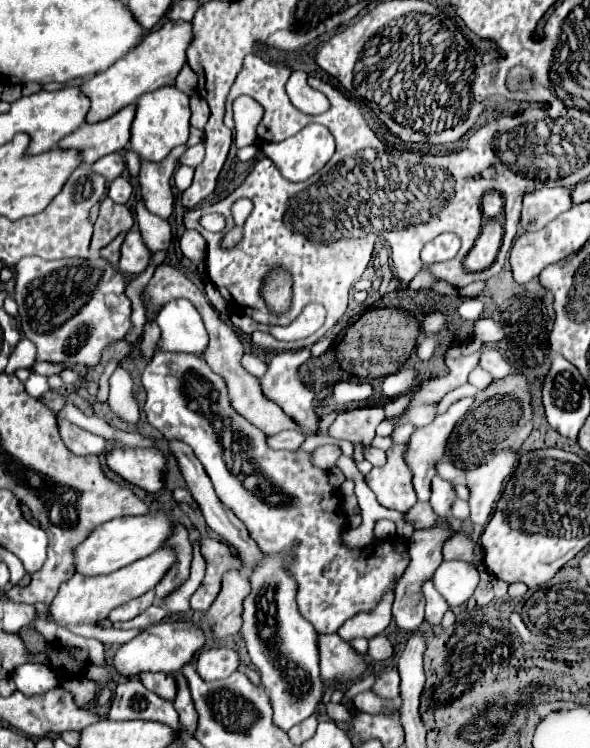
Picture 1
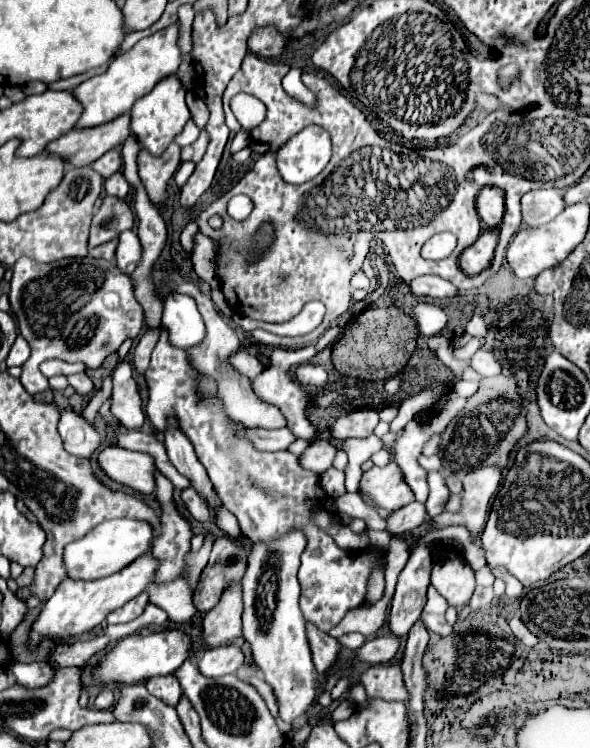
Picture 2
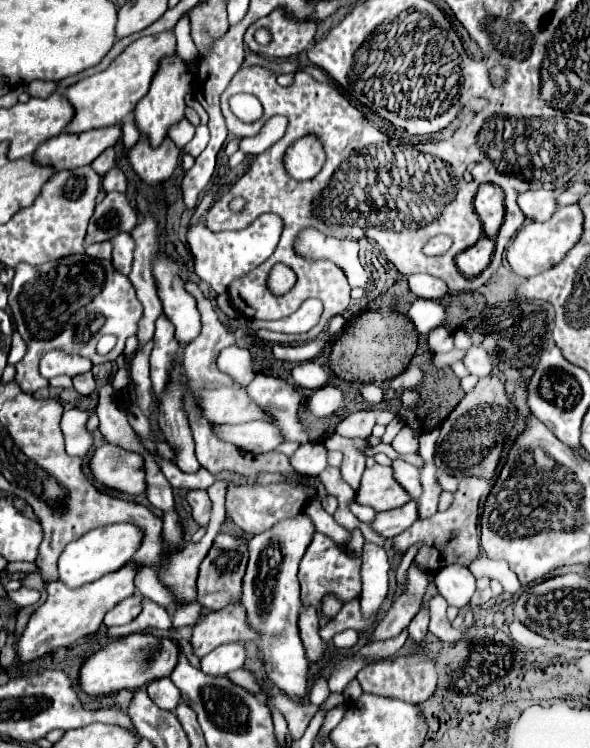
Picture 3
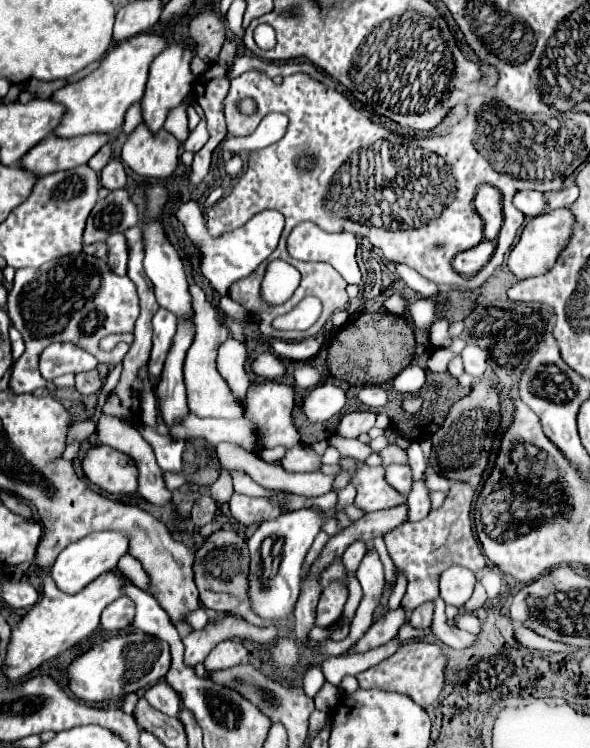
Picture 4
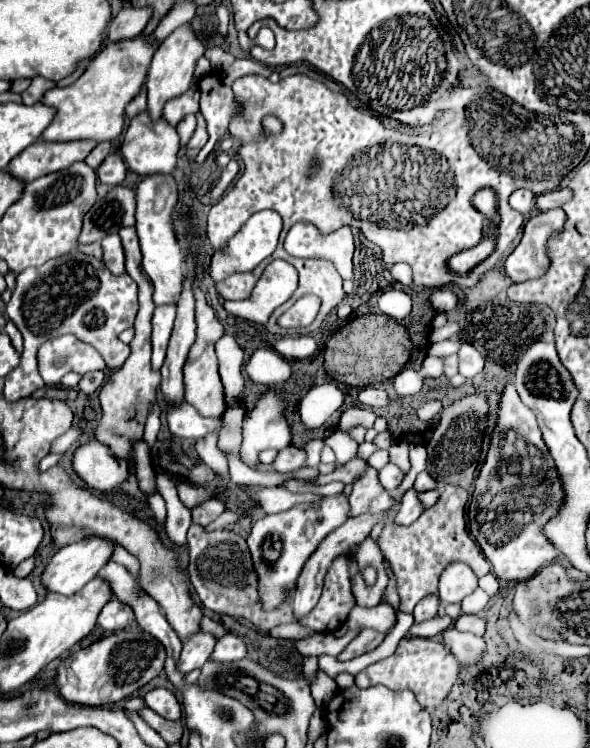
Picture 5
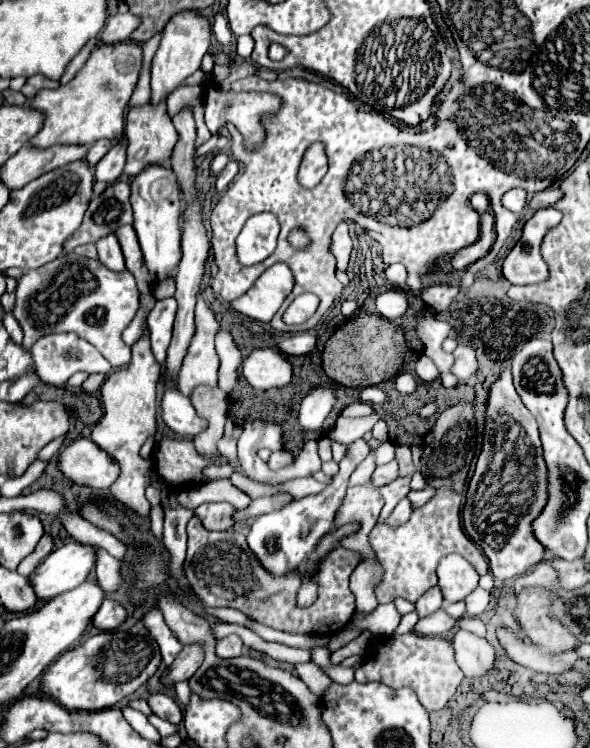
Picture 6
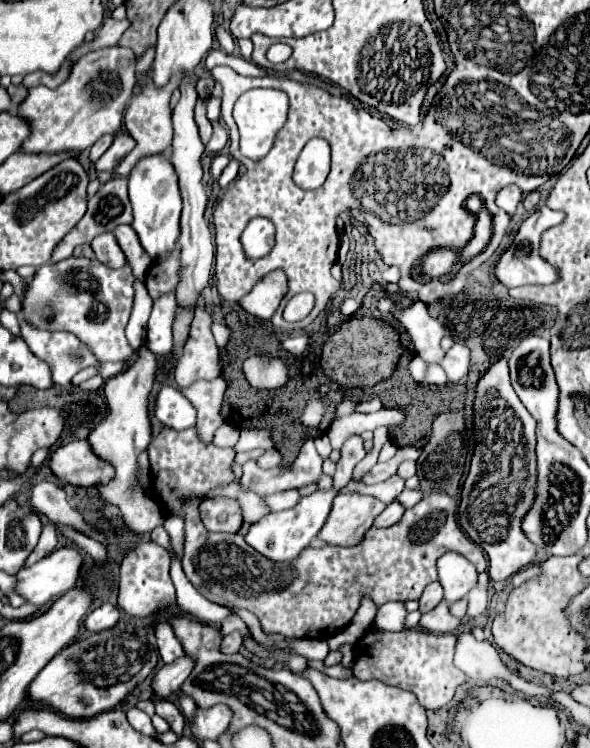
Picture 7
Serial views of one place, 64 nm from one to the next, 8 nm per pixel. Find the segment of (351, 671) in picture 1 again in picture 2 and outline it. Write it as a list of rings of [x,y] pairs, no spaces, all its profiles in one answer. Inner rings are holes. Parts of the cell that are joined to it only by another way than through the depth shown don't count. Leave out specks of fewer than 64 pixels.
[[[308,624],[308,640],[310,640],[316,670],[318,670],[318,674],[324,676],[340,658],[342,646],[336,638],[328,636],[326,632],[320,632],[314,624]]]

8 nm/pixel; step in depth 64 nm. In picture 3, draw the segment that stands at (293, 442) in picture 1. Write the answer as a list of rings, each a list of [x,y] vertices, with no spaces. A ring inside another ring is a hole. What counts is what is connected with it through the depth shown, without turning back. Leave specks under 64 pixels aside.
[[[246,422],[246,424],[216,424],[214,426],[218,436],[226,442],[232,442],[248,452],[270,452],[274,448],[278,448],[284,440],[280,440],[280,432],[276,432],[276,428],[272,428],[272,424],[266,422]]]

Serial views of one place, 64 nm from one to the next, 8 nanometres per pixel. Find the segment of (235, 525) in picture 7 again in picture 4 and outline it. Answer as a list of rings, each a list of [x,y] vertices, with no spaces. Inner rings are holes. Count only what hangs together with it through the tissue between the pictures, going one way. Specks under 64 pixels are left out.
[[[200,496],[194,506],[192,506],[192,520],[196,526],[204,526],[208,522],[214,520],[214,510],[216,510],[216,502],[210,496]]]

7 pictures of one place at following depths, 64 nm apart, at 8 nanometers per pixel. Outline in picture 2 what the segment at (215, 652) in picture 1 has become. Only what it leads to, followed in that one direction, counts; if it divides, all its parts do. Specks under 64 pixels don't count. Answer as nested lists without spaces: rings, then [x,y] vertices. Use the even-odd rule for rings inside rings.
[[[230,644],[230,646],[218,646],[218,648],[210,648],[202,654],[202,658],[198,658],[196,666],[200,668],[200,672],[208,678],[220,678],[226,674],[236,672],[240,666],[244,664],[244,654],[238,646]]]

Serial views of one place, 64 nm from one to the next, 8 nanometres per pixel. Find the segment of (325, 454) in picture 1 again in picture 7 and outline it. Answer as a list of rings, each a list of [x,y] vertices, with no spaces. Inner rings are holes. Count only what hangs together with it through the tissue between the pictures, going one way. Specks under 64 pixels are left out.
[[[268,450],[264,456],[260,456],[258,460],[258,466],[262,468],[276,468],[282,464],[282,454],[278,450]]]

